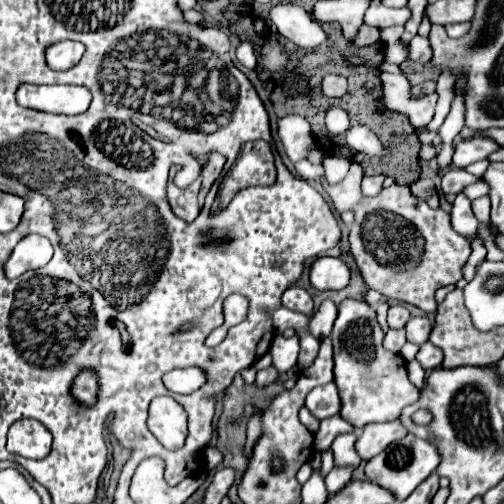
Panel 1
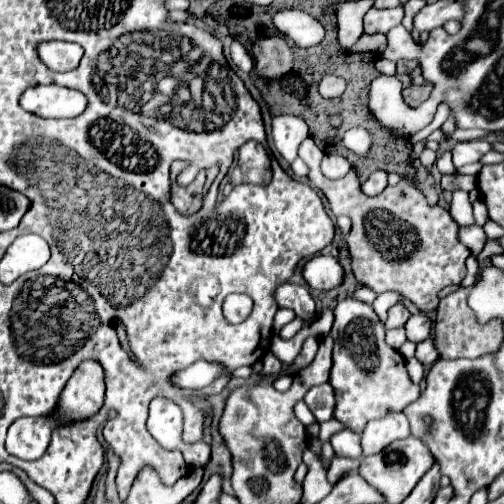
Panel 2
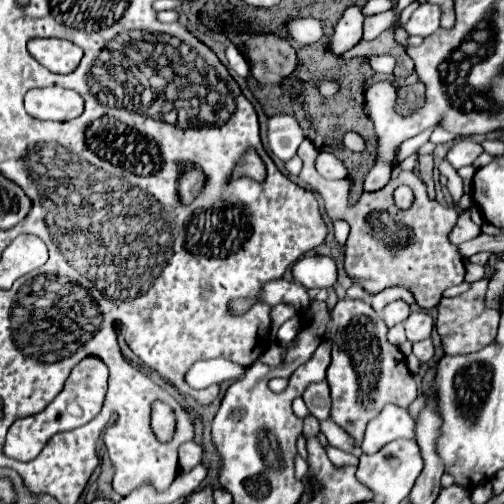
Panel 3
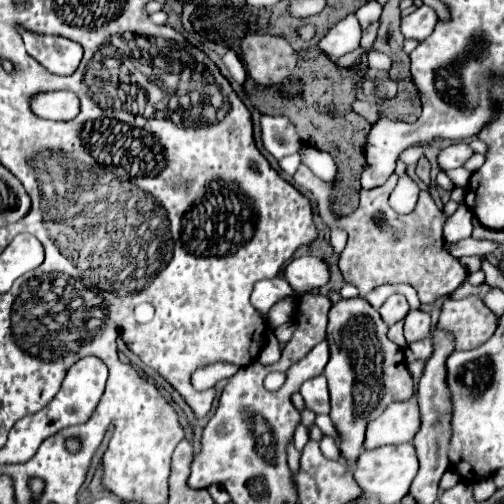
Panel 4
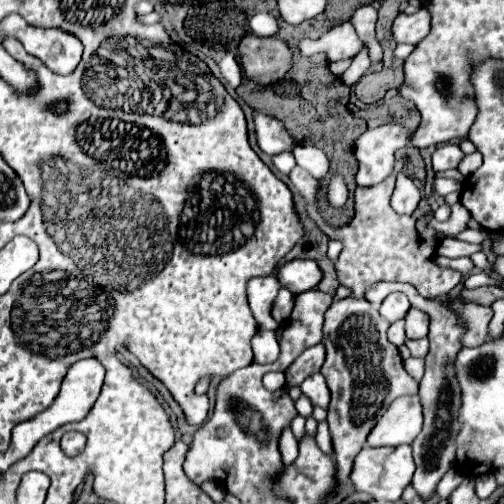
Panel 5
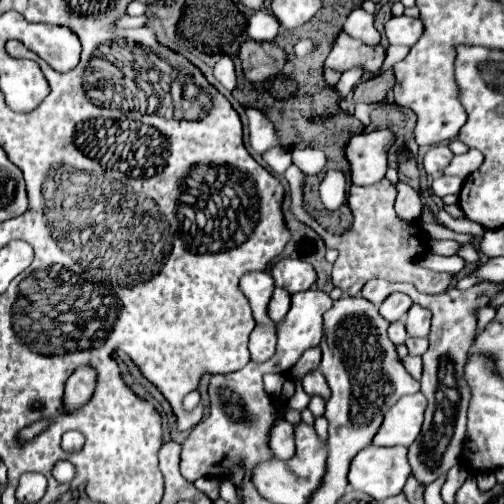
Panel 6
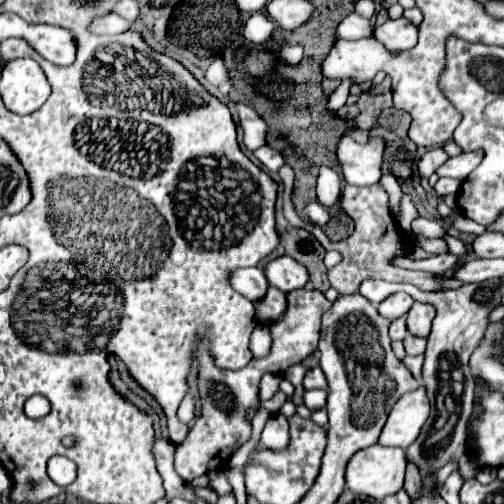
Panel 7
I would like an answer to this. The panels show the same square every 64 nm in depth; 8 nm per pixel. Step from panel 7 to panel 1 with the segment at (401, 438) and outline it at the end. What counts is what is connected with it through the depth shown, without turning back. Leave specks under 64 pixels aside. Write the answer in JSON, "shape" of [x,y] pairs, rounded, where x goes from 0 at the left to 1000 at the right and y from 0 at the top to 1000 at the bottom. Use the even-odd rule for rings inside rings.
{"shape":[[[778,833],[778,837],[738,837],[718,849],[718,861],[706,877],[706,893],[718,905],[718,913],[734,913],[738,905],[754,901],[770,881],[782,873],[794,873],[810,861],[802,849],[798,833]]]}

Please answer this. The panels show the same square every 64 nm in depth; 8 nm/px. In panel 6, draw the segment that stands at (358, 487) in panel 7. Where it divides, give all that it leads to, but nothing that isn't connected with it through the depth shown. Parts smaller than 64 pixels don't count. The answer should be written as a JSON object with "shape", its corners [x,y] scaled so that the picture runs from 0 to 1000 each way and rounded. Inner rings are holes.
{"shape":[[[730,885],[710,897],[710,905],[694,921],[690,937],[690,956],[702,972],[722,976],[738,984],[742,992],[766,992],[774,984],[786,984],[798,976],[806,948],[813,940],[813,921],[806,909],[806,889],[802,885],[778,885],[778,889],[754,889],[754,885]]]}

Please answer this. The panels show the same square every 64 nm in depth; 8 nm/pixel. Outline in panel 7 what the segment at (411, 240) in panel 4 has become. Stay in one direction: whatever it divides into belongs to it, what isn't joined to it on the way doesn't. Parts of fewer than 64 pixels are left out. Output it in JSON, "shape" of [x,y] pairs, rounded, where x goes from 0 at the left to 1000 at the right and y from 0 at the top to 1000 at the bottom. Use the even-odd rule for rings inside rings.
{"shape":[[[560,329],[552,337],[552,349],[560,353],[560,365],[563,365],[563,433],[583,452],[603,452],[603,456],[619,460],[647,498],[667,496],[679,504],[679,520],[651,540],[655,567],[667,571],[675,583],[702,583],[702,579],[710,579],[714,560],[726,556],[726,552],[750,552],[750,556],[766,556],[766,560],[813,560],[813,563],[829,567],[833,575],[869,575],[873,571],[873,563],[857,552],[853,540],[813,540],[813,536],[798,536],[798,532],[774,528],[782,508],[794,508],[794,504],[802,504],[813,492],[813,480],[806,480],[806,476],[798,476],[790,468],[790,448],[786,448],[786,440],[782,440],[782,433],[778,433],[778,425],[770,417],[770,389],[766,389],[766,381],[762,381],[762,373],[754,365],[738,365],[738,369],[724,371],[690,365],[683,369],[673,405],[681,419],[696,431],[706,452],[702,452],[698,468],[690,468],[687,476],[655,480],[647,472],[647,464],[631,448],[599,437],[583,421],[583,409],[579,409],[579,397],[575,397],[579,357],[583,357],[579,333],[575,329]]]}

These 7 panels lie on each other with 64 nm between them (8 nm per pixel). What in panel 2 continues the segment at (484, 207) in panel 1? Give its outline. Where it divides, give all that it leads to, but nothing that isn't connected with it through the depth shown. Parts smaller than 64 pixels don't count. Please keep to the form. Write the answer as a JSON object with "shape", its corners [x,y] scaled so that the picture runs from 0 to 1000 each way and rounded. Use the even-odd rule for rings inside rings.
{"shape":[[[944,397],[940,405],[940,437],[948,448],[960,448],[968,440],[968,417],[964,417],[964,405],[956,397]]]}

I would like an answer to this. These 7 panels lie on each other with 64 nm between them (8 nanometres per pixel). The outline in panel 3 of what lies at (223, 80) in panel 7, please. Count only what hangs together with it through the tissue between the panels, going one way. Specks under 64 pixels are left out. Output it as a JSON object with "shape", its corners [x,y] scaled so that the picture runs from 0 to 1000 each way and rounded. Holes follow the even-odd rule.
{"shape":[[[456,87],[456,91],[448,95],[448,119],[452,119],[452,139],[456,139],[464,151],[472,151],[472,155],[488,155],[488,151],[492,151],[496,127],[492,127],[492,119],[484,115],[484,107],[480,107],[464,87]]]}

